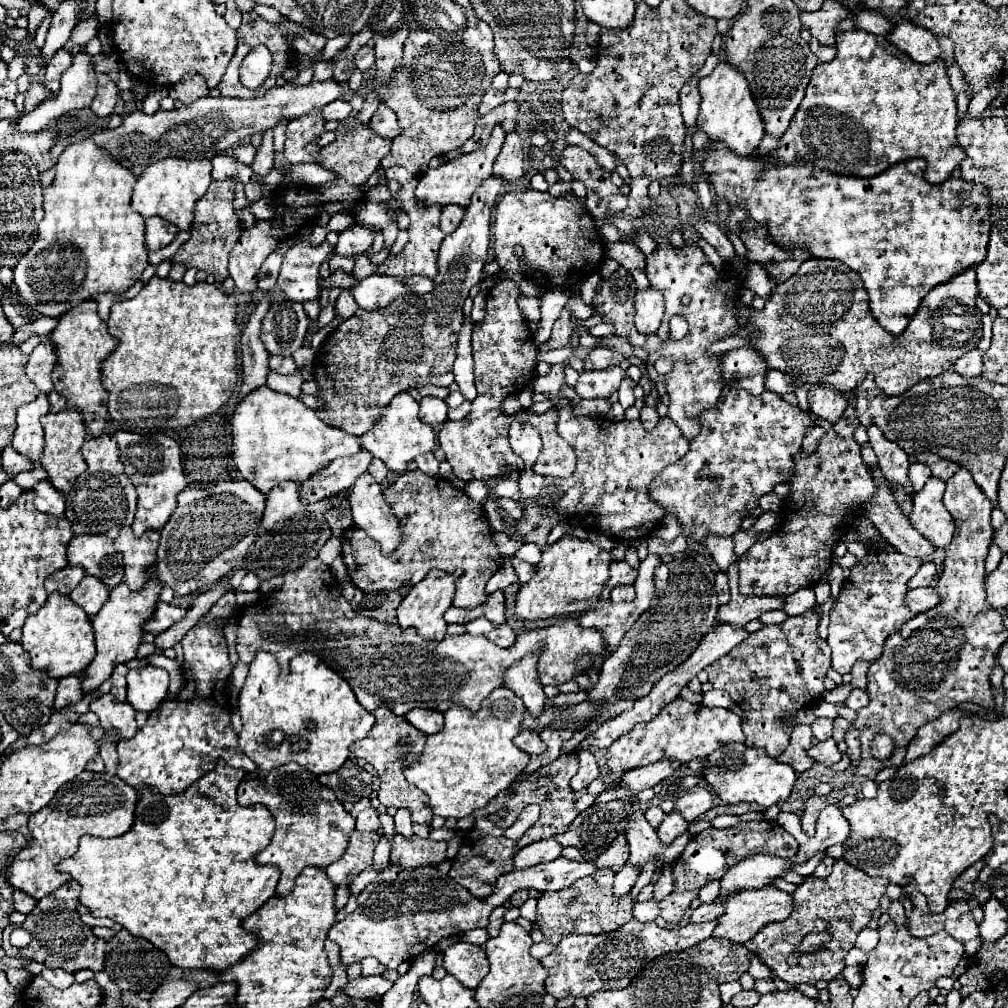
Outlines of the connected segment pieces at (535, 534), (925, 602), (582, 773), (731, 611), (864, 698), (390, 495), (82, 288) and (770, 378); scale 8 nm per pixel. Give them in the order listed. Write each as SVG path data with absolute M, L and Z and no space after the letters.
M552 365L550 373L546 377L536 377L532 385L534 391L542 393L548 401L554 403L554 411L558 415L558 433L572 433L574 451L578 457L576 471L568 479L542 477L532 469L520 471L518 503L522 505L524 517L508 521L508 525L514 527L514 533L518 533L524 543L534 543L540 549L544 547L546 537L554 525L574 519L598 519L598 531L616 541L648 539L658 527L660 519L666 515L666 511L660 513L658 503L650 497L648 485L664 471L664 467L682 459L690 443L684 439L682 431L678 431L670 417L662 417L654 431L646 431L640 419L612 421L600 417L598 421L586 415L576 417L572 401L560 397L560 391L566 383L564 367L566 365Z
M918 587L918 589L908 589L904 595L904 603L906 607L910 607L910 611L922 613L928 611L930 607L938 605L938 595L934 595L932 587Z
M586 749L578 751L578 763L580 763L580 769L578 769L578 773L572 777L572 781L570 781L570 787L572 787L574 791L586 789L586 785L600 775L598 763L596 763L596 759L594 759L594 755L592 755L590 751L586 751Z
M736 561L730 563L728 567L728 579L730 579L730 593L732 599L726 605L720 605L718 617L716 621L720 623L736 623L736 627L744 627L748 621L758 619L762 613L766 611L774 611L774 609L782 609L786 597L782 595L742 595L738 591L738 567Z
M852 691L844 703L846 703L846 707L858 711L868 703L868 695L866 695L866 691Z
M418 469L402 473L384 489L384 495L402 523L402 547L392 557L384 557L378 543L352 525L342 537L342 555L352 583L362 591L394 591L400 589L404 581L416 585L430 569L442 569L456 575L456 607L482 605L486 601L484 587L488 579L502 567L502 557L492 543L492 531L482 503L472 501L448 481L428 477Z
M90 137L70 143L62 151L56 163L56 177L44 189L44 219L38 225L38 239L14 267L14 285L26 305L40 315L60 317L96 293L120 295L140 279L148 265L148 251L144 243L144 219L130 207L136 179L130 169L120 165L102 147L96 147Z
M768 369L766 371L764 385L766 385L768 391L774 391L778 395L784 395L784 393L790 393L790 391L796 389L792 377L788 373L782 373L782 371L776 371L776 369Z

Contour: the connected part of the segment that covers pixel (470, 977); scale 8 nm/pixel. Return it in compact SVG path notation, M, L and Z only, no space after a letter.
M454 943L444 951L444 969L464 987L476 989L488 973L488 959L482 947L470 943Z

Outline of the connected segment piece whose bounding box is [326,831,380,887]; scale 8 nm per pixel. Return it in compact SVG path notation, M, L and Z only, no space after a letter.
M354 831L350 835L350 845L346 849L346 853L342 855L342 859L338 859L338 863L332 863L330 867L326 867L326 875L328 879L336 885L350 885L352 879L364 871L366 867L372 865L372 857L374 857L374 849L380 841L380 833L360 833Z

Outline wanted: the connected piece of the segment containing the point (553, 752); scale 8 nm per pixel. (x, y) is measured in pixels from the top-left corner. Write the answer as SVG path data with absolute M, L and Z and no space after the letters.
M546 727L546 729L540 733L540 739L548 745L548 749L546 749L542 755L532 755L532 757L530 757L530 763L526 765L526 771L524 771L522 775L532 773L532 771L536 771L536 769L542 767L542 765L550 765L550 763L560 755L562 743L564 743L566 739L570 739L570 737L572 737L572 731L568 731L568 729Z

